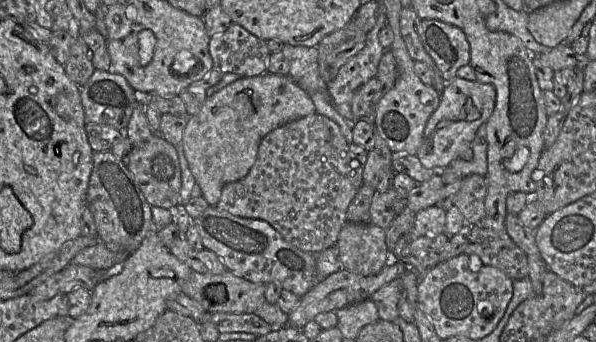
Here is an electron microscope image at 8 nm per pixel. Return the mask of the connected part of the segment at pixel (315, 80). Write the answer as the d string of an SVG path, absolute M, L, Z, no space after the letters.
M284 44L282 53L290 64L288 76L310 96L315 105L316 114L336 122L347 143L352 143L354 122L349 122L341 116L331 101L327 84L319 74L317 47Z

